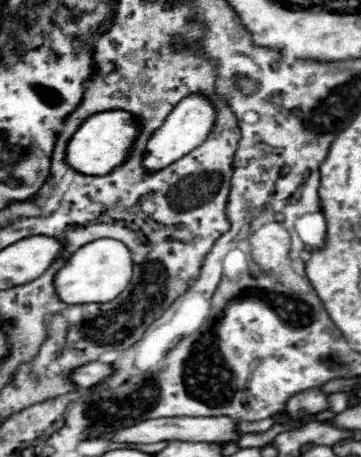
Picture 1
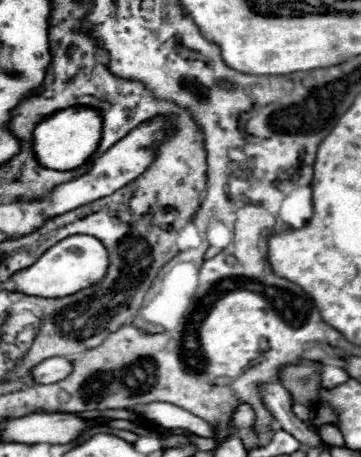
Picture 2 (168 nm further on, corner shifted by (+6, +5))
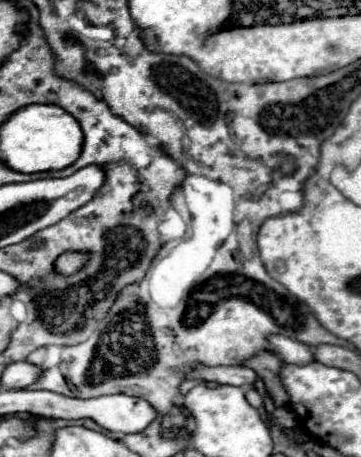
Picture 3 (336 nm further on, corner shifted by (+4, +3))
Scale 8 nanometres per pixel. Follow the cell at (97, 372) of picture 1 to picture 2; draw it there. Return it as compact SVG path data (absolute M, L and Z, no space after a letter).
M47 358L41 364L31 368L31 378L35 384L53 384L69 376L71 372L71 362L69 358Z

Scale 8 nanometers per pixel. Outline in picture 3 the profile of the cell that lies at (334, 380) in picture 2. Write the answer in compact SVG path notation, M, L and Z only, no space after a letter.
M271 336L269 338L269 352L277 354L287 364L305 366L305 364L315 362L315 356L309 346L293 340L293 338L285 338L285 336Z

